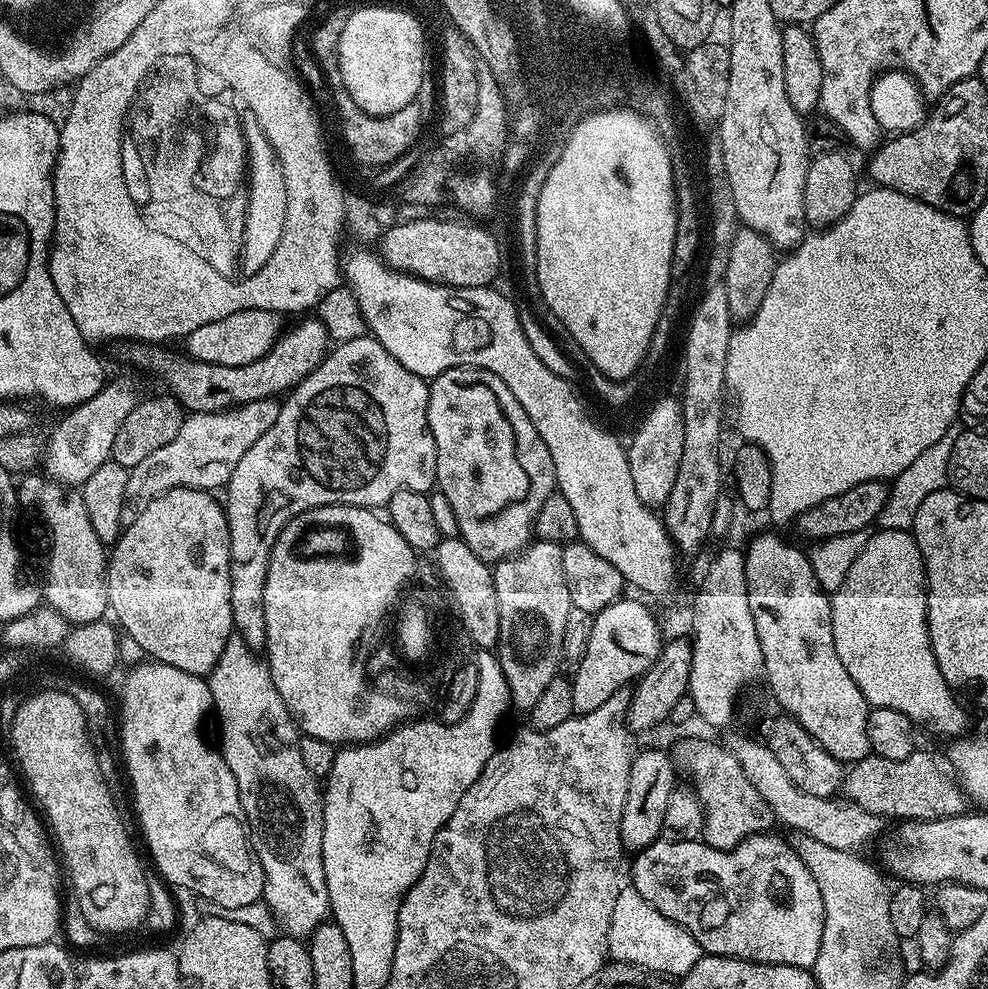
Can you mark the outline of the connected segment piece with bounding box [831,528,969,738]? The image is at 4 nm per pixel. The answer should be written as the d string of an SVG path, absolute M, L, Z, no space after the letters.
M880 528L872 534L855 553L842 586L835 589L831 597L832 629L838 658L842 658L846 674L854 678L858 690L871 707L898 710L911 718L913 725L925 724L930 731L937 732L940 736L963 737L969 731L968 716L964 713L963 706L952 697L953 689L946 682L946 678L942 678L942 670L938 670L938 662L930 646L928 585L918 542L911 531Z

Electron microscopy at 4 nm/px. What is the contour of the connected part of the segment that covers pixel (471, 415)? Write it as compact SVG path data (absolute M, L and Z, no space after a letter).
M481 368L446 370L441 376L437 376L431 381L428 389L428 425L434 434L434 446L436 447L436 484L440 493L446 498L446 502L450 502L450 506L454 510L454 518L458 522L460 531L459 539L464 540L466 546L470 546L470 550L474 550L476 557L489 566L495 565L497 560L507 560L509 556L515 556L523 548L527 548L534 536L538 510L542 508L546 498L553 495L556 488L556 471L554 462L550 458L550 450L546 450L546 442L542 442L538 430L534 430L534 422L530 422L526 410L522 410L522 406L516 401L514 394L510 394L510 390L504 385L502 378Z

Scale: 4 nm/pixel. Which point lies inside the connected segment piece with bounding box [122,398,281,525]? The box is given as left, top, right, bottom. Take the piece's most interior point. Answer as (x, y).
(208, 445)

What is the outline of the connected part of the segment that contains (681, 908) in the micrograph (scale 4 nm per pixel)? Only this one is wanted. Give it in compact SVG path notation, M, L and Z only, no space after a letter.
M772 835L749 836L728 851L712 848L699 839L689 844L680 840L675 844L672 840L657 838L653 844L635 853L631 887L642 894L654 910L666 914L666 918L692 933L709 956L737 956L740 960L753 960L759 964L785 964L811 969L822 944L822 893L802 858L784 838Z

